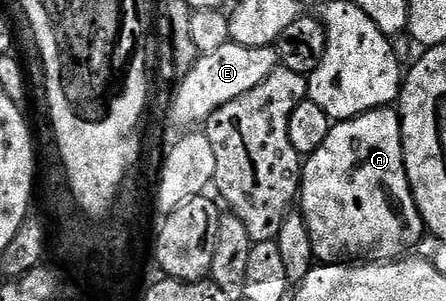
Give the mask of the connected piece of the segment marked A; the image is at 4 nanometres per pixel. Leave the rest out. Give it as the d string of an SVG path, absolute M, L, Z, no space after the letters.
M377 107L365 115L331 124L329 135L321 147L303 160L298 211L310 229L312 254L320 263L391 263L411 252L408 250L426 235L426 228L404 168L400 117L392 107Z

